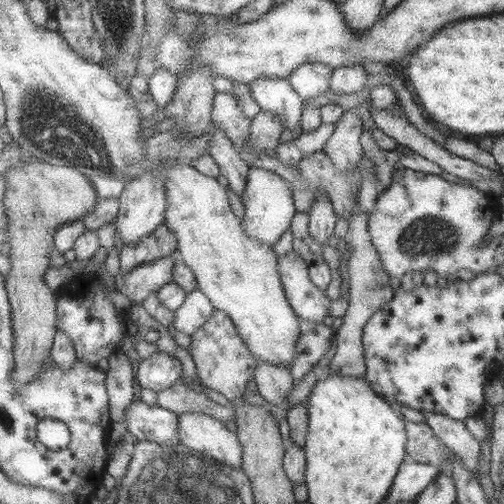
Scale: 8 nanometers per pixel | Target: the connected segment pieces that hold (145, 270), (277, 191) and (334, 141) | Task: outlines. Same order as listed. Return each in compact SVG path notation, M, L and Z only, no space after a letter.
M176 253L137 266L129 274L119 272L116 278L119 291L126 294L132 301L143 304L149 295L159 292L161 287L174 280L175 266L179 258L180 256Z
M251 166L248 186L241 198L245 203L245 218L242 219L245 231L251 237L259 239L261 243L274 246L275 242L285 234L285 230L292 228L293 219L298 213L293 199L293 185L275 171Z
M347 109L344 116L337 122L334 137L327 141L325 152L333 160L339 170L357 170L363 160L363 144L361 144L363 120L356 109Z

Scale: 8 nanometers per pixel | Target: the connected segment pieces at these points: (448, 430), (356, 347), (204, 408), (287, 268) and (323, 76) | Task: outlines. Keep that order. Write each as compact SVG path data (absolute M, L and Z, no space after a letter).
M422 413L425 422L432 426L435 436L447 444L450 450L461 456L464 467L466 467L474 477L479 476L479 464L483 458L483 448L480 442L469 432L465 426L465 421L455 420L446 415Z
M357 202L353 209L353 215L348 221L349 230L346 236L348 244L353 248L348 258L348 274L350 290L348 299L350 300L349 309L343 317L343 323L337 330L336 336L336 353L331 359L329 374L340 376L366 377L368 367L365 359L364 350L364 329L369 319L388 302L393 300L396 291L391 282L391 276L385 271L385 265L381 261L381 255L375 248L370 228L369 212L365 212Z
M181 381L159 393L157 404L177 414L201 412L211 415L215 419L221 419L223 422L229 422L229 420L235 422L238 419L233 408L214 402L207 395L191 390L191 387Z
M292 248L287 255L279 257L279 266L287 298L289 298L291 306L295 308L299 318L313 323L323 323L325 316L332 316L331 301L333 300L313 282L311 276L309 276L309 264L307 264L307 260L303 258L303 255L298 250Z
M319 61L307 62L295 71L288 79L303 100L313 99L331 90L331 81L335 69Z

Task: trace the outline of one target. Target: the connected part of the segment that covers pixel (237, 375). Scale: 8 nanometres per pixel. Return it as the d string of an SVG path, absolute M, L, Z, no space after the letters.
M215 309L209 321L191 336L191 344L187 350L196 364L199 380L228 400L235 402L241 399L249 380L256 379L260 359L249 349L233 319L223 310Z

